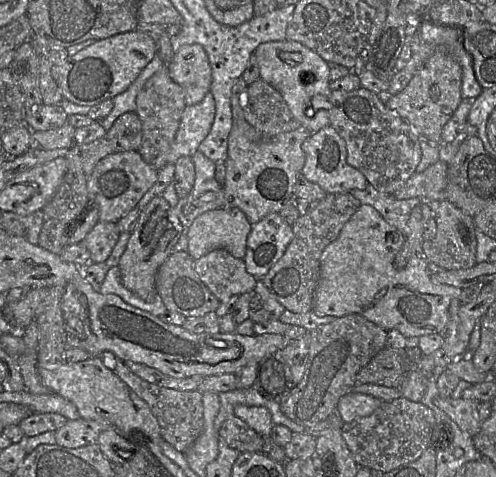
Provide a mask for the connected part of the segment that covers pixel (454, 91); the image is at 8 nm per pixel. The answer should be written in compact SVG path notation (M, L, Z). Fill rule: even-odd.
M437 49L416 71L408 85L398 94L384 98L385 106L406 121L421 138L437 145L441 141L442 128L457 109L461 97L462 68L444 49Z

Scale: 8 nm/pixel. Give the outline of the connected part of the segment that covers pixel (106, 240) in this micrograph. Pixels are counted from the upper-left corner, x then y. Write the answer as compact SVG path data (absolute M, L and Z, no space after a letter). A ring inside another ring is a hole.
M99 221L81 242L90 252L90 262L101 263L107 260L119 236L117 223Z

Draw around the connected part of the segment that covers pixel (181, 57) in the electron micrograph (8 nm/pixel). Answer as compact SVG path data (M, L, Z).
M200 44L183 45L167 66L171 79L185 91L186 106L201 102L210 91L212 70Z

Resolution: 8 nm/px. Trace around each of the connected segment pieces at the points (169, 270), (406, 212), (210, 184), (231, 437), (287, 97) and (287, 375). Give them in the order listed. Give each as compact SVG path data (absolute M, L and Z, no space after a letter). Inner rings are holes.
M187 251L173 252L159 267L156 278L156 292L168 311L178 312L185 317L203 316L216 311L221 301L211 293L193 269L194 259Z
M369 183L364 190L352 189L349 193L361 204L372 206L387 223L405 237L408 235L410 213L415 206L422 203L418 198L399 200L393 194L379 192Z
M196 151L191 157L195 168L195 183L189 195L178 200L178 204L174 207L174 213L184 207L191 206L194 201L199 199L205 192L213 192L214 201L206 203L194 209L188 214L201 215L209 210L214 210L225 206L225 195L223 185L215 178L217 163L205 157L201 152Z
M237 416L224 421L218 430L219 437L239 452L261 452L264 438Z
M293 40L261 43L255 49L253 56L258 64L260 79L280 92L291 114L299 121L301 126L311 133L315 133L330 125L329 110L319 109L315 111L311 104L311 100L315 95L329 97L332 92L329 88L328 62L322 59L315 51ZM308 74L315 76L317 88L313 88L312 85L305 86L312 83L305 82L312 80L312 76Z
M281 350L266 355L258 363L257 375L252 387L265 398L278 403L287 398L295 383L290 366L281 357Z

